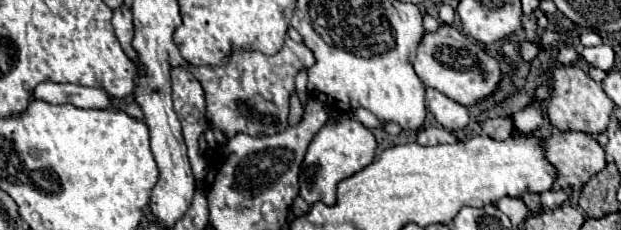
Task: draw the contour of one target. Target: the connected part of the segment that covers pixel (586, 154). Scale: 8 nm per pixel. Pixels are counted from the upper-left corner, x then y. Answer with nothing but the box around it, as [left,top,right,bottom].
[545,131,605,189]

